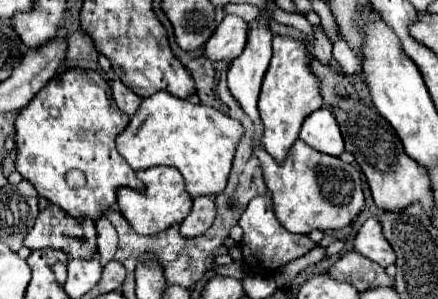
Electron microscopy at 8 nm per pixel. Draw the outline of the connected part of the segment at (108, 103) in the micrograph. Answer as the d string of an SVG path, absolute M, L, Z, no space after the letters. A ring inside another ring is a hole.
M68 68L54 76L46 88L20 110L16 122L16 170L24 180L34 184L40 196L64 208L70 216L96 220L116 202L120 186L144 192L144 184L116 150L116 136L128 122L130 116L118 110L112 100L112 88L100 72ZM74 168L82 170L86 176L82 188L70 188L66 182L66 172Z

